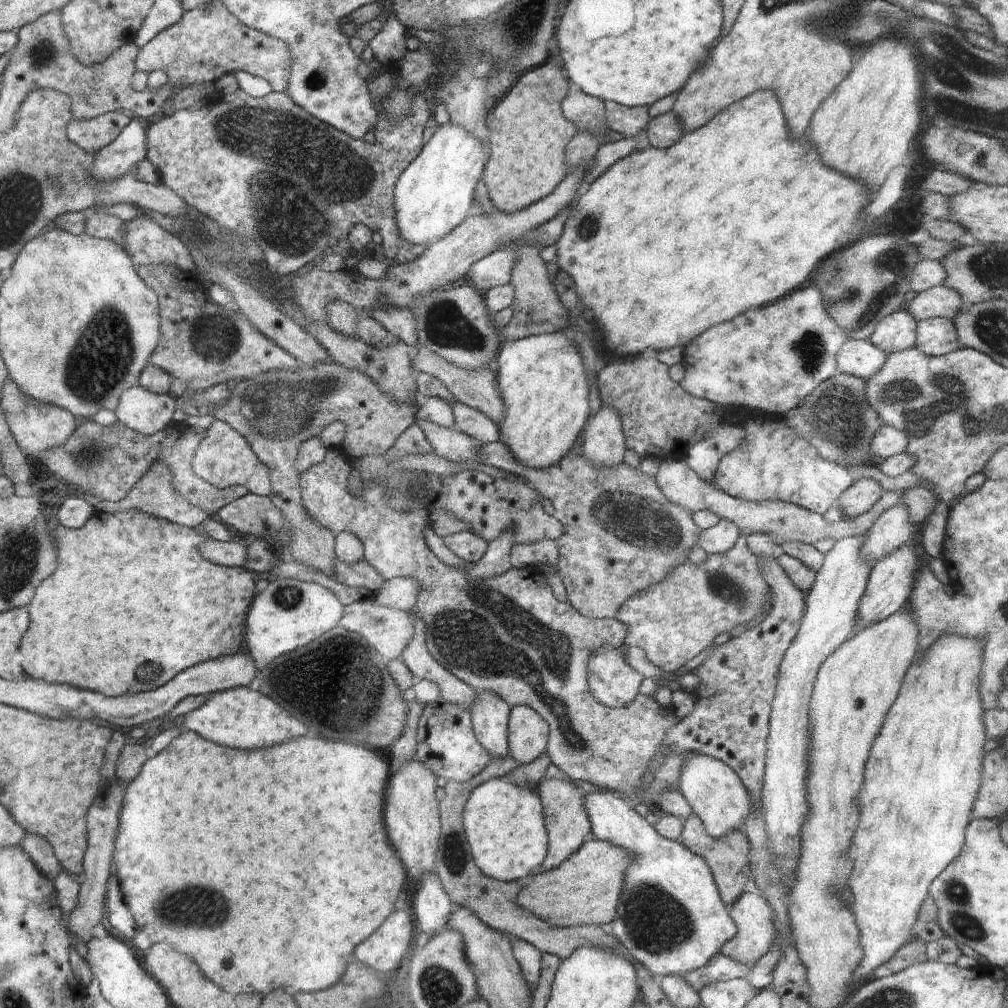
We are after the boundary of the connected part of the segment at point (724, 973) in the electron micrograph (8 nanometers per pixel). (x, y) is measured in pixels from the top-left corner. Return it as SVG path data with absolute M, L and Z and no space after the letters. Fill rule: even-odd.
M721 952L714 955L704 967L697 971L686 973L684 977L697 992L706 983L725 981L728 979L746 979L751 972L752 965L747 965Z

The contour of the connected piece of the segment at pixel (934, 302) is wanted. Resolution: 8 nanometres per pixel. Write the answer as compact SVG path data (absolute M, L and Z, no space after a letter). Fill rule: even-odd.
M944 285L919 292L904 306L915 321L934 317L952 321L962 307L964 304L959 292Z

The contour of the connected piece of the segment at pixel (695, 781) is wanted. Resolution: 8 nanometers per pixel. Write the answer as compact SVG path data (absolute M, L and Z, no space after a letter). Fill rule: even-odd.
M690 752L686 756L677 787L693 812L701 817L706 834L719 839L728 831L738 829L752 808L749 793L746 792L741 777L725 761L716 760L706 753Z

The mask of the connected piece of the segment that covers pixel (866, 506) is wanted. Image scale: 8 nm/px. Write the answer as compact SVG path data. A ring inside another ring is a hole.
M872 479L853 482L840 496L839 508L844 516L856 518L872 508L882 496L882 487Z

